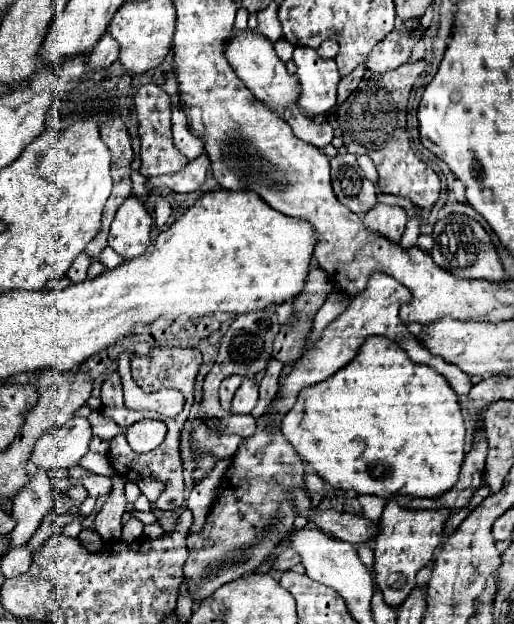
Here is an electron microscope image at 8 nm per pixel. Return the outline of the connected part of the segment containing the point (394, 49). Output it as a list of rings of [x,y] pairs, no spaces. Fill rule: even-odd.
[[[406,19],[402,21],[384,41],[380,41],[368,61],[366,67],[372,73],[386,73],[400,65],[404,65],[410,59],[410,53],[414,45],[424,37],[420,19]]]

